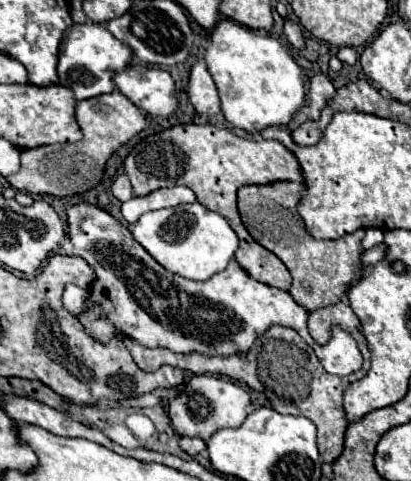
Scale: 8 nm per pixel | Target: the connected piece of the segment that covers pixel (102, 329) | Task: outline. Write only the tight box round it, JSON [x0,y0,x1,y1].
[68,204,362,376]

